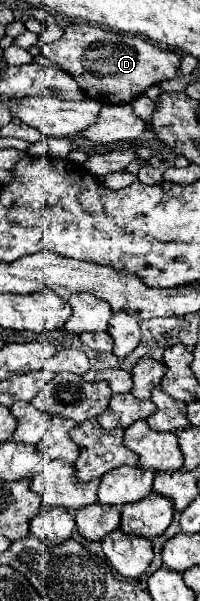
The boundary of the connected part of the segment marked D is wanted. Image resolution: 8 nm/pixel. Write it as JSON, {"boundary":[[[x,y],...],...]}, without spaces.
{"boundary":[[[71,22],[61,40],[45,44],[41,54],[69,72],[83,92],[101,104],[127,104],[147,92],[149,86],[171,80],[179,74],[181,56],[163,50],[141,36],[125,32],[109,32],[101,26]]]}

